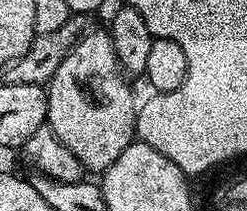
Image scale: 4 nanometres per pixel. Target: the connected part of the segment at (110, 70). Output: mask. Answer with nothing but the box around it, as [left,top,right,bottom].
[46,32,136,174]

